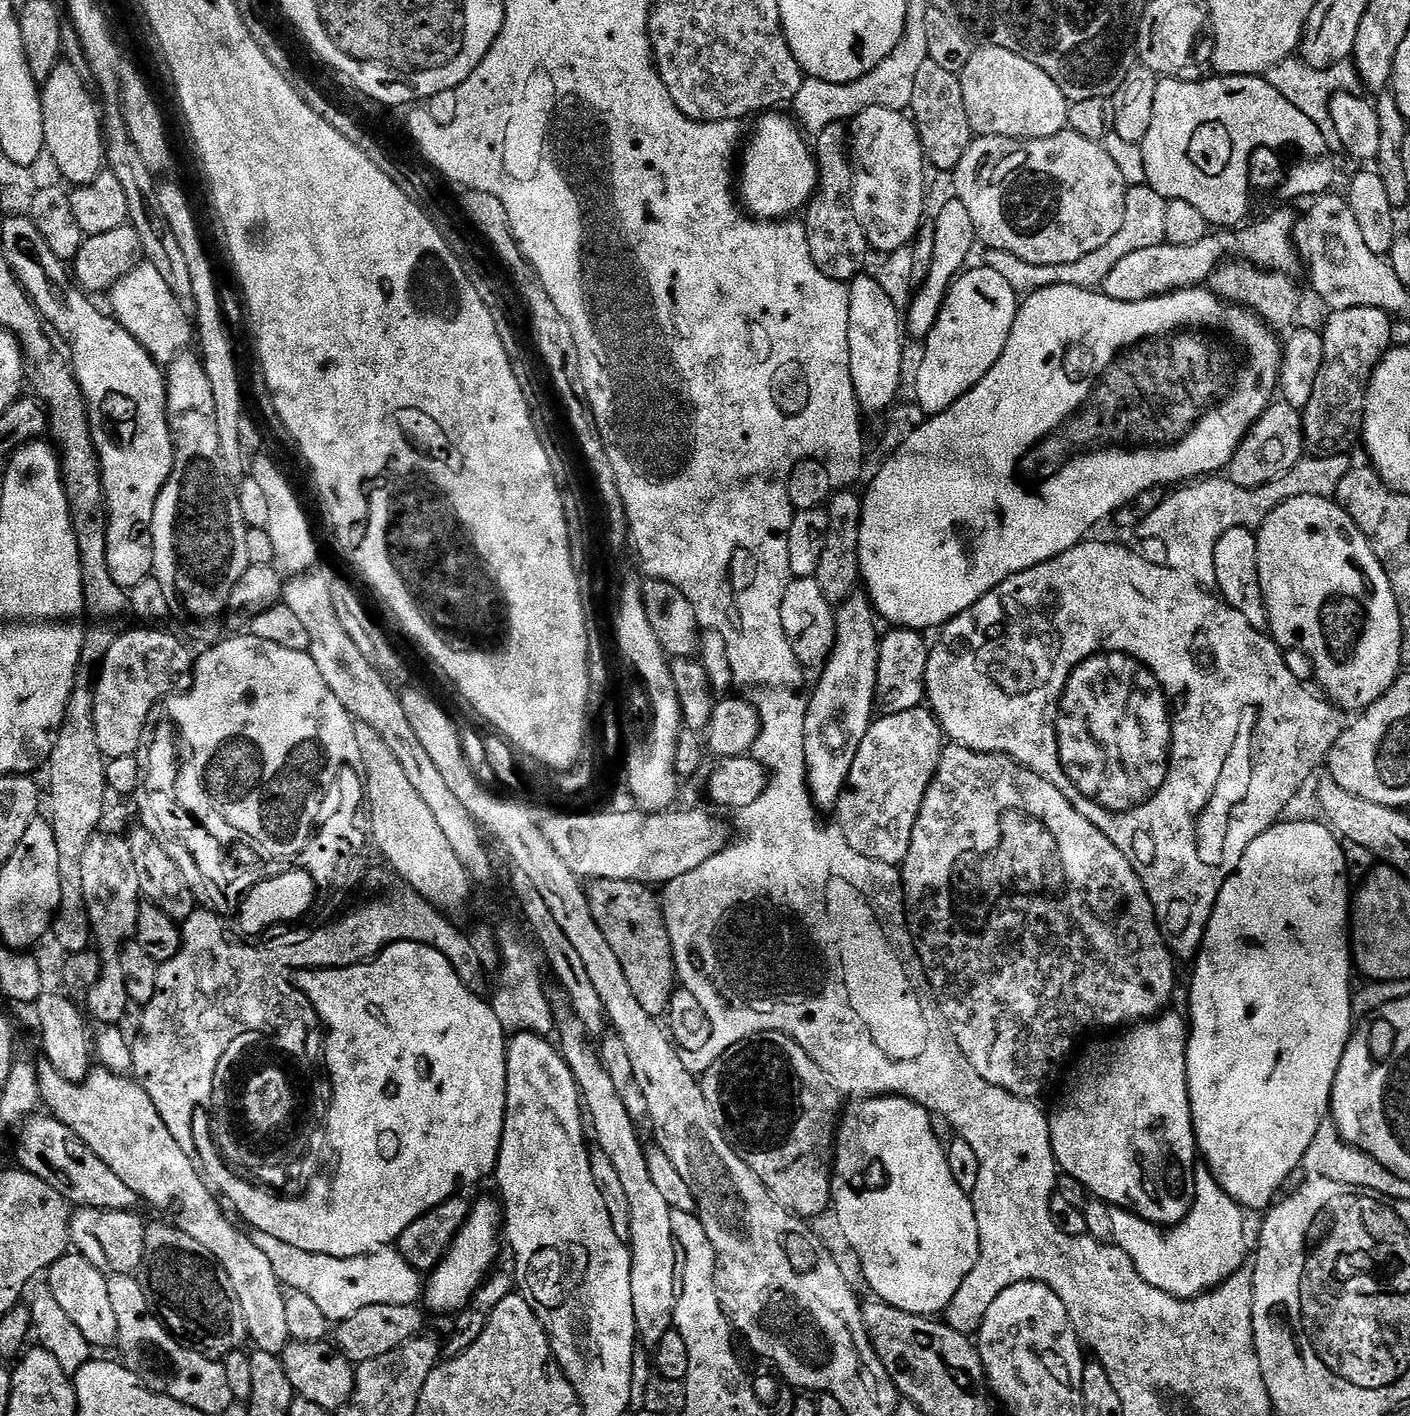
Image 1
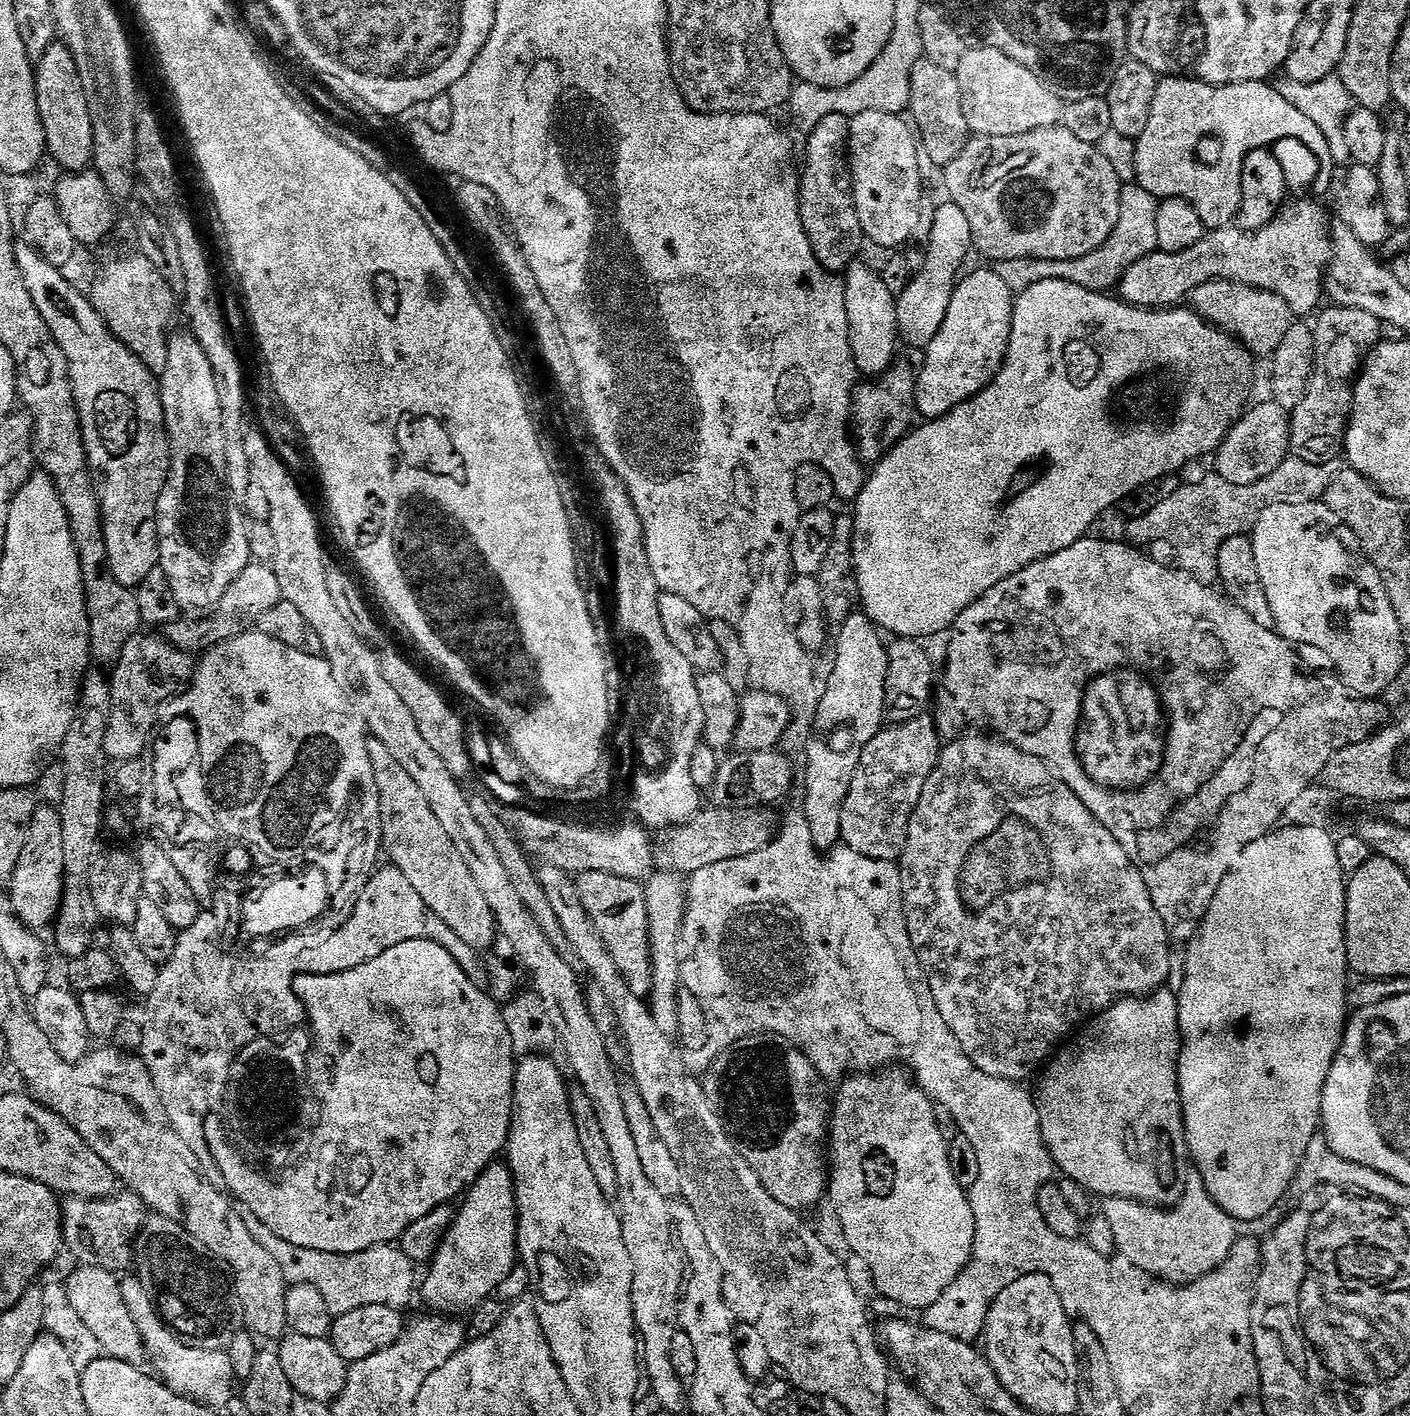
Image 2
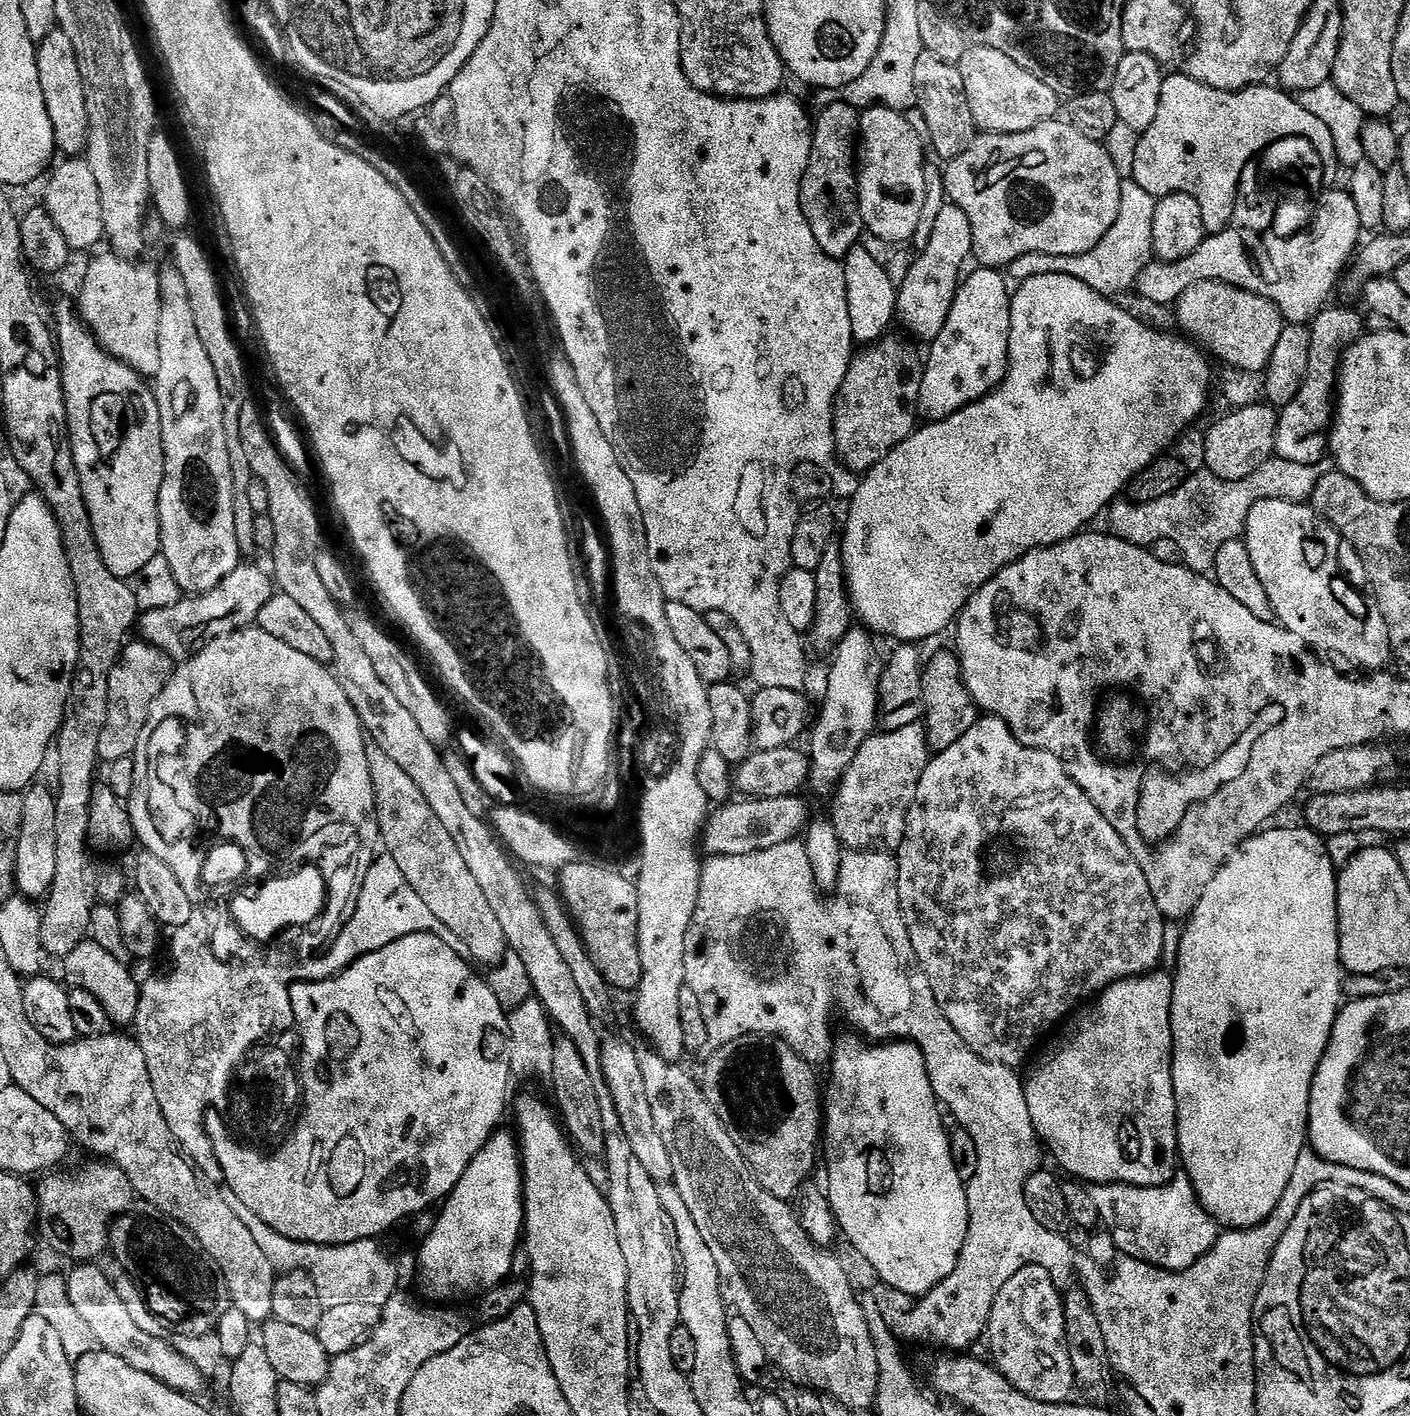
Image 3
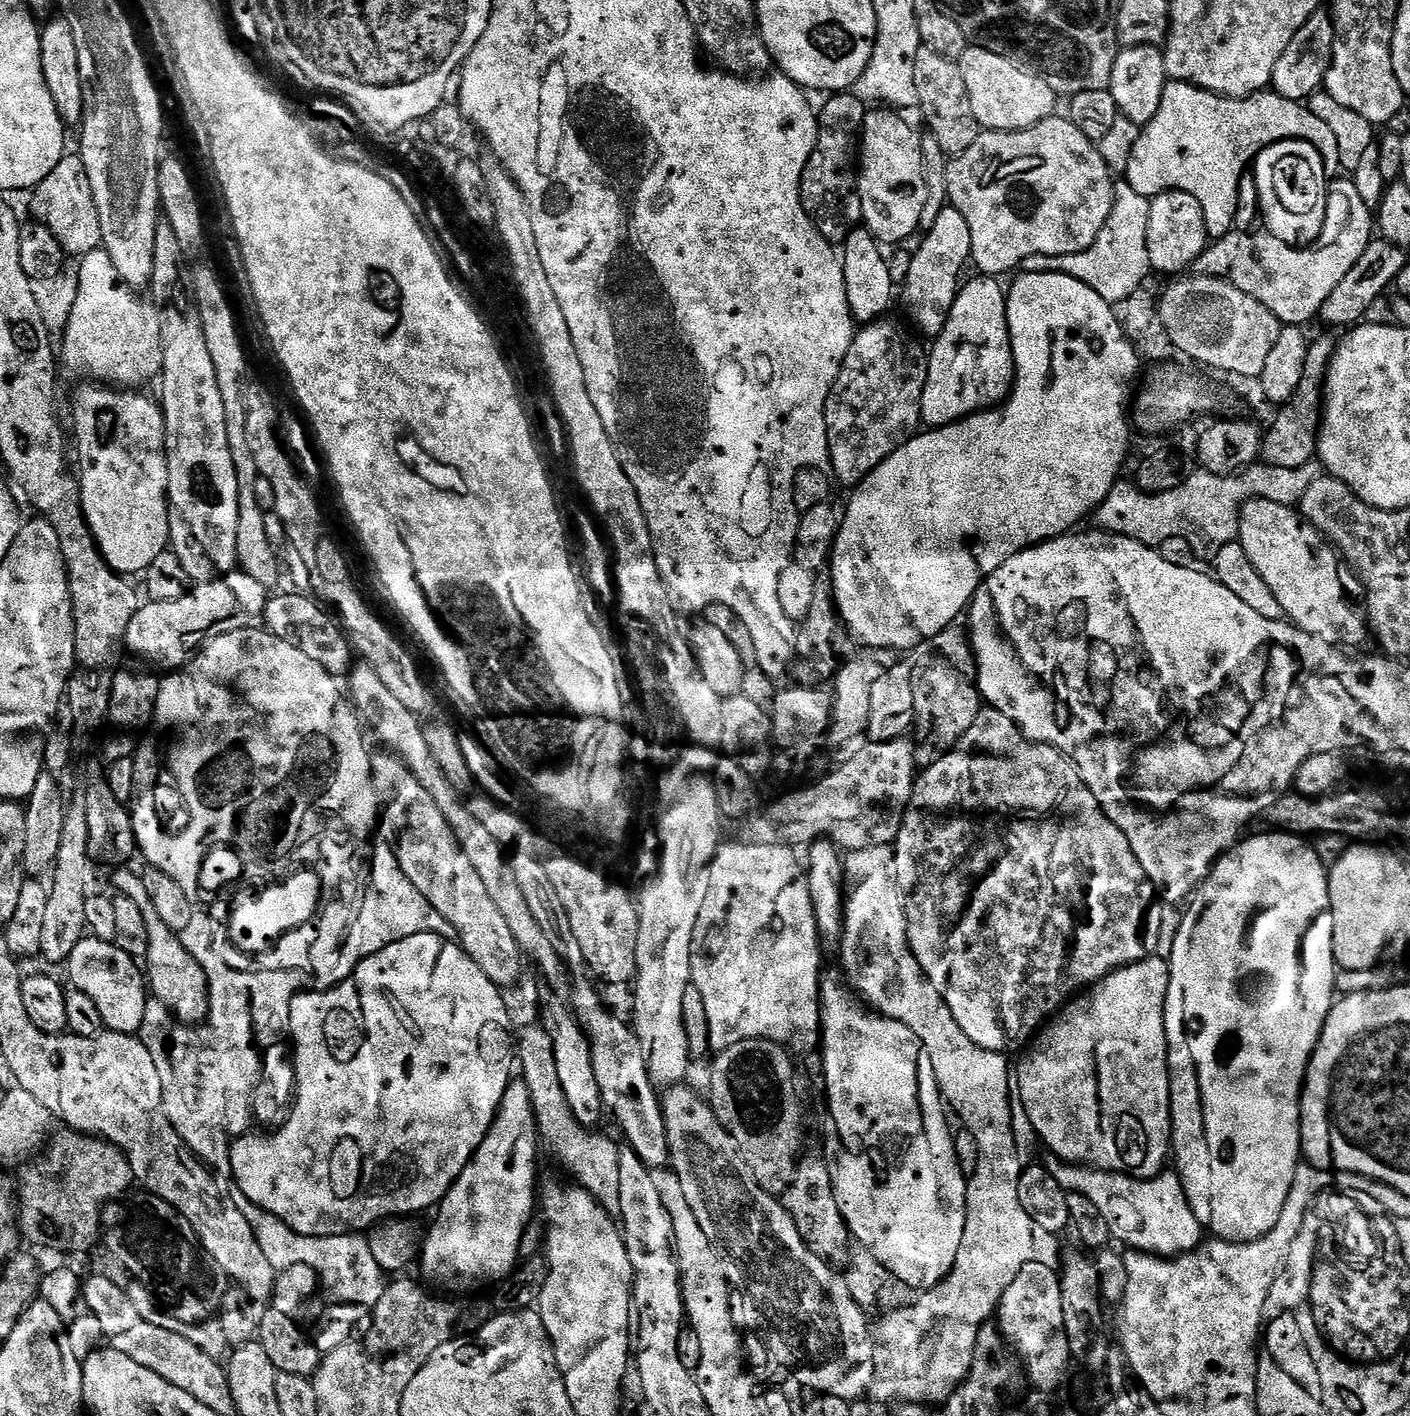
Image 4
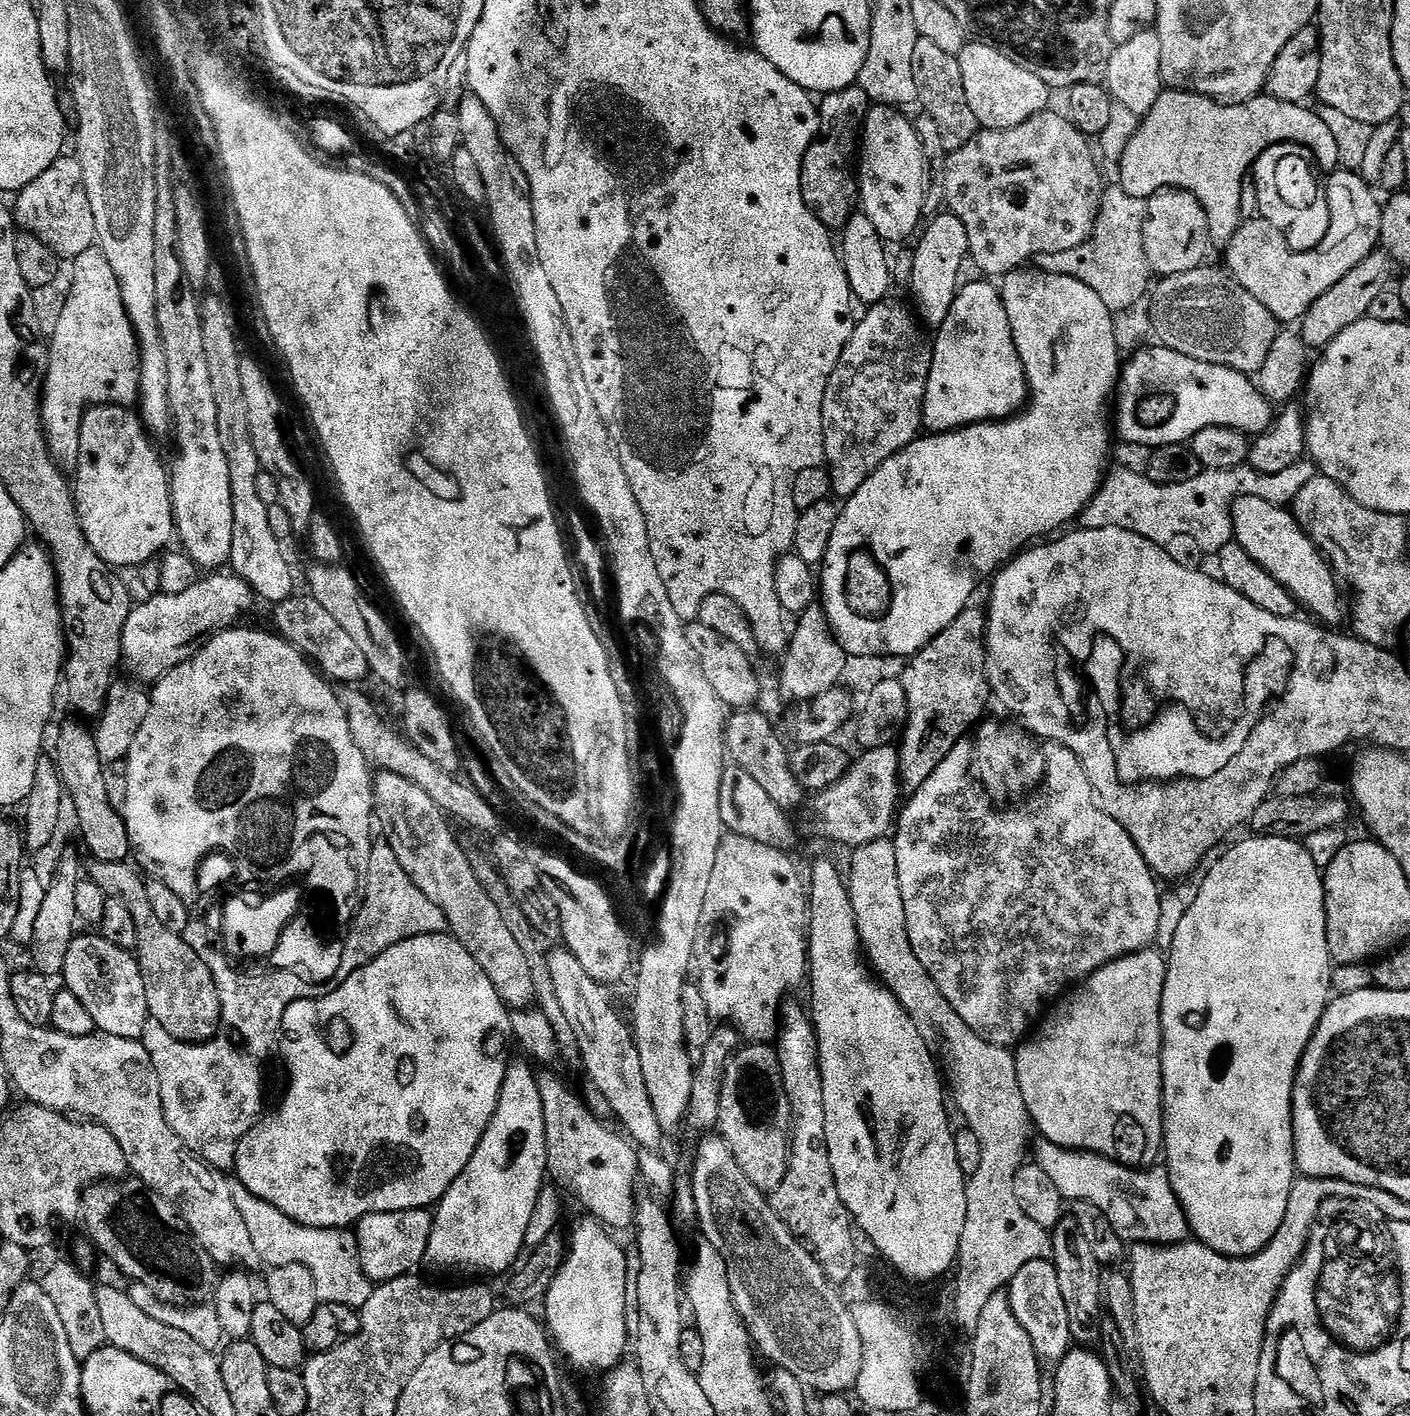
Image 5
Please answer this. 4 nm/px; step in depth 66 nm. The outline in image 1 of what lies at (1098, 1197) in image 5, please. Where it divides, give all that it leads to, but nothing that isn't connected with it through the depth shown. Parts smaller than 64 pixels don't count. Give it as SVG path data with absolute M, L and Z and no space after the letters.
M1200 1162L1197 1163L1194 1174L1192 1209L1190 1214L1186 1214L1182 1223L1171 1226L1151 1224L1138 1218L1133 1212L1112 1208L1110 1214L1112 1225L1114 1225L1112 1243L1128 1255L1130 1262L1134 1262L1138 1274L1142 1274L1142 1278L1150 1282L1150 1286L1171 1296L1177 1296L1180 1300L1192 1300L1196 1296L1202 1296L1205 1292L1217 1288L1224 1280L1229 1280L1238 1269L1245 1267L1244 1259L1247 1256L1249 1259L1250 1244L1248 1248L1248 1232L1244 1229L1244 1216L1246 1216L1245 1209L1241 1208L1238 1202L1234 1202L1234 1198L1230 1198L1230 1194L1226 1194L1222 1186L1218 1186L1207 1164Z

